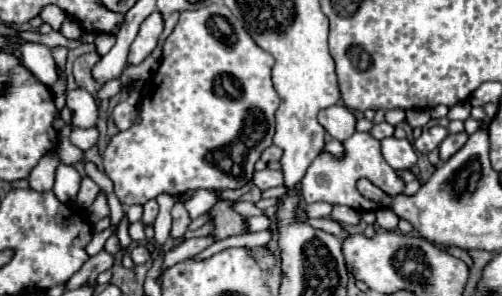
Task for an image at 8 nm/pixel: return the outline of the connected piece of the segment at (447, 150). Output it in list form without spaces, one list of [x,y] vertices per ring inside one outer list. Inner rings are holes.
[[[458,132],[458,134],[448,134],[442,144],[440,144],[440,158],[446,162],[452,154],[456,154],[468,140],[466,132]]]

